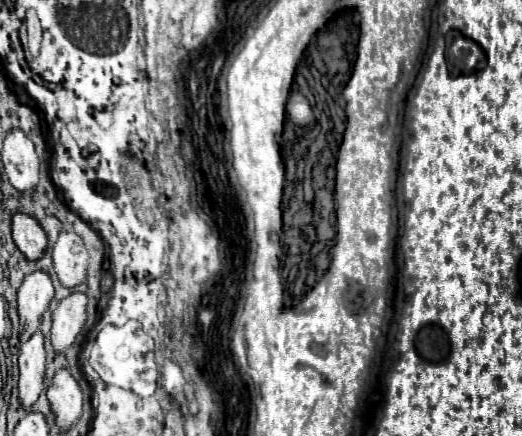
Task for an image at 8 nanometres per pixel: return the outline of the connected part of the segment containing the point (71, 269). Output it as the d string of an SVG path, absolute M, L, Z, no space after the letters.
M63 232L53 246L53 268L61 286L77 288L87 278L87 264L89 256L75 232Z

